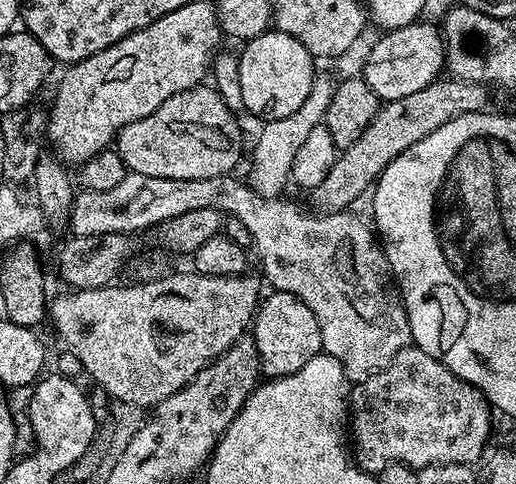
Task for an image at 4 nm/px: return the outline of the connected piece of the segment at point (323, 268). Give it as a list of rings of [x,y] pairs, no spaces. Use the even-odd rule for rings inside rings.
[[[129,172],[115,188],[107,188],[103,192],[86,190],[78,193],[68,211],[67,226],[73,229],[70,231],[78,238],[88,234],[136,235],[137,230],[152,231],[159,223],[183,216],[183,212],[195,212],[195,208],[220,210],[222,215],[238,218],[247,232],[253,234],[253,246],[261,257],[261,270],[265,273],[264,281],[269,281],[273,290],[293,294],[303,300],[307,308],[311,308],[319,324],[322,351],[343,364],[343,372],[350,383],[361,382],[387,368],[387,364],[391,364],[391,356],[412,343],[413,333],[405,304],[401,300],[401,291],[397,288],[384,249],[370,223],[356,218],[353,212],[308,214],[303,207],[284,202],[284,197],[256,194],[252,186],[233,177],[237,176],[227,173],[203,180],[171,180],[167,176],[143,176]]]

